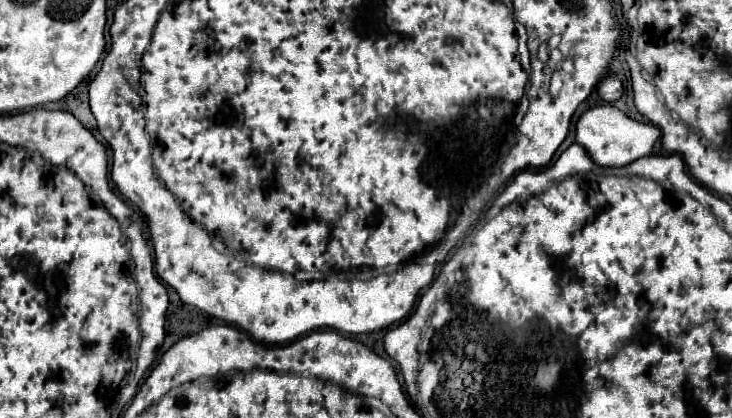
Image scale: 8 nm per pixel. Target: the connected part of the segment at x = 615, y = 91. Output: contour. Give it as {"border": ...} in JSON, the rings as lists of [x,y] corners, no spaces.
{"border":[[[614,75],[604,77],[598,83],[598,95],[600,95],[600,99],[604,99],[608,103],[618,101],[622,97],[622,83],[620,83],[620,79],[616,79]]]}

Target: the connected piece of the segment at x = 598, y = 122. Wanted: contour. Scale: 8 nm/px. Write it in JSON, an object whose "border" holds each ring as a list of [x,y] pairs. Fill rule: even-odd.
{"border":[[[614,105],[588,109],[580,117],[576,127],[578,127],[576,143],[582,145],[590,153],[592,161],[596,165],[602,165],[602,167],[624,167],[624,165],[634,163],[640,157],[650,155],[658,137],[660,137],[658,127],[654,127],[650,123],[634,121],[628,115],[624,115],[620,109],[616,109]]]}

